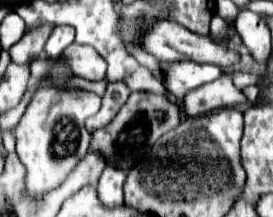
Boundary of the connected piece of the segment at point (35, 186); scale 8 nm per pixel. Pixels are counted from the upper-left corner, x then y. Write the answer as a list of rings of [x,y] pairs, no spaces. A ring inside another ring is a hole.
[[[62,57],[52,61],[54,63],[48,75],[40,79],[40,85],[26,113],[16,125],[16,151],[28,171],[26,193],[30,197],[44,195],[58,187],[84,157],[84,153],[88,151],[88,131],[84,127],[84,121],[100,111],[102,101],[96,93],[90,93],[86,89],[64,89],[62,83],[72,77],[72,71]]]

